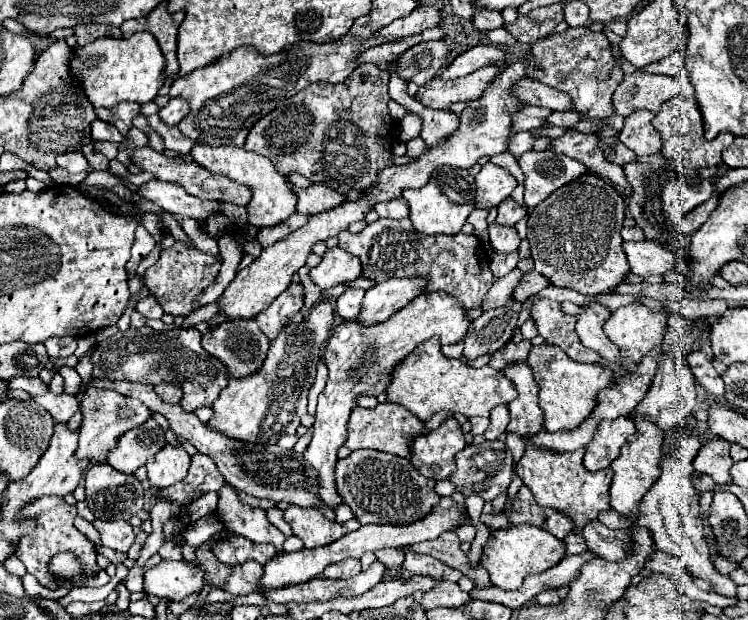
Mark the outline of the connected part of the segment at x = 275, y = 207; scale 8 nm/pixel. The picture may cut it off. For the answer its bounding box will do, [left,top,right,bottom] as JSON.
[191,144,297,228]

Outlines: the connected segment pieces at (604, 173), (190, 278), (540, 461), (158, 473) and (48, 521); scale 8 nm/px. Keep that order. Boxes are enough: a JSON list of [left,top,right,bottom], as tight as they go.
[[549,130,631,194],[145,242,221,316],[515,446,613,534],[147,444,191,488],[15,496,101,590]]

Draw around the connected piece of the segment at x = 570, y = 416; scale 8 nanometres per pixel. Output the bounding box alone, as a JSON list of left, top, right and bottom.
[527,344,613,432]

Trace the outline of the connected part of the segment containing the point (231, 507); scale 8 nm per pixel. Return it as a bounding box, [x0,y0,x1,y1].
[217,484,285,552]

